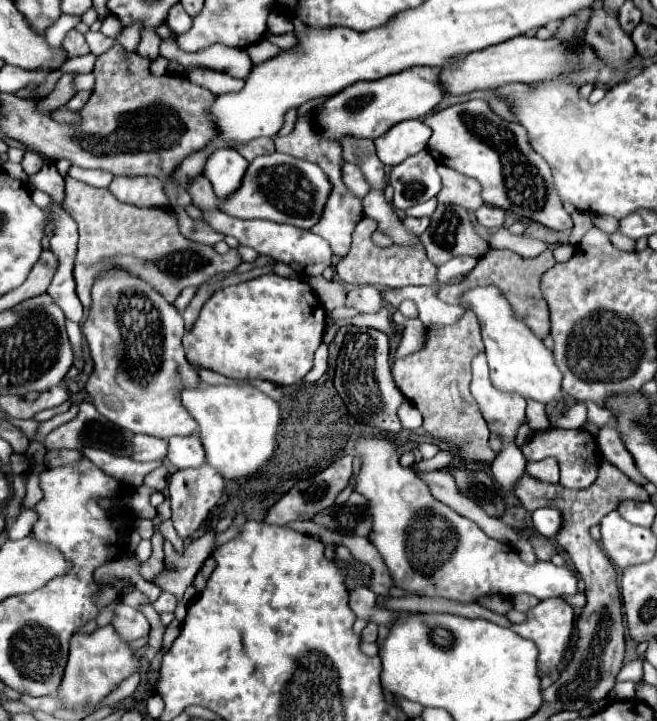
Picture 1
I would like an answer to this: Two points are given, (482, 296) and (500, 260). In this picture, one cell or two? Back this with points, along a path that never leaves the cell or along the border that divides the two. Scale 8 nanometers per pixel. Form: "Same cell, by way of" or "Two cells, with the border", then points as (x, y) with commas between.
Two cells, with the border (462, 305), (461, 298), (464, 296), (465, 290), (475, 289), (475, 286), (495, 285), (503, 292), (504, 297), (507, 298), (515, 316), (528, 327)

